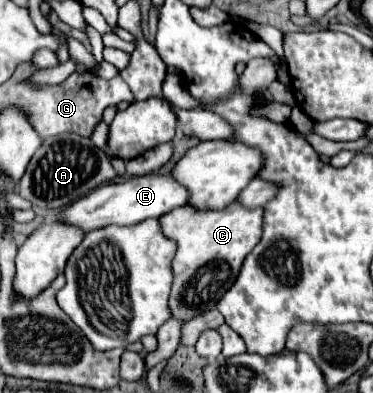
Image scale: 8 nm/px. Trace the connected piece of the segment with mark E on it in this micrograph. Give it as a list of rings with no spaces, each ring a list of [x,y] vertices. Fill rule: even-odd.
[[[143,174],[131,176],[117,184],[103,184],[97,190],[89,192],[85,198],[79,198],[69,208],[65,208],[57,220],[65,220],[73,226],[81,226],[85,232],[93,228],[103,228],[109,224],[129,226],[139,224],[147,218],[161,218],[163,214],[171,212],[177,206],[185,206],[189,200],[189,192],[183,184],[179,184],[169,174]]]

